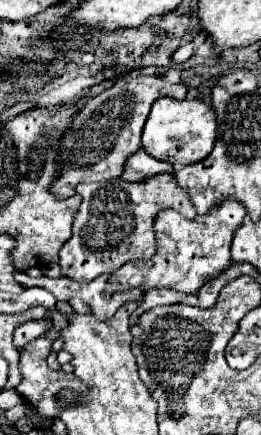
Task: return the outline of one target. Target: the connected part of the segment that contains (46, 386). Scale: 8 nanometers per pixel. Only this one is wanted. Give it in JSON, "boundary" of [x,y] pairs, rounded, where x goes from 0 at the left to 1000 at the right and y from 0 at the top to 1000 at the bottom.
{"boundary":[[[215,717],[207,722],[207,749],[169,772],[146,772],[115,791],[100,791],[92,805],[77,809],[77,832],[69,832],[84,878],[61,887],[61,901],[84,906],[130,938],[146,938],[146,947],[161,956],[192,956],[192,961],[222,956],[222,938],[207,933],[207,906],[222,906],[222,897],[238,897],[253,887],[268,887],[268,897],[314,897],[314,878],[284,878],[284,869],[268,869],[268,860],[192,851],[184,837],[176,837],[176,823],[192,814],[192,795],[207,786],[207,768],[222,768],[222,759],[238,759],[238,749],[253,749],[253,726]]]}

